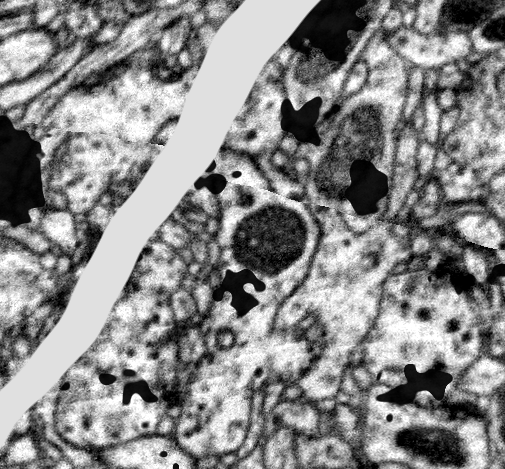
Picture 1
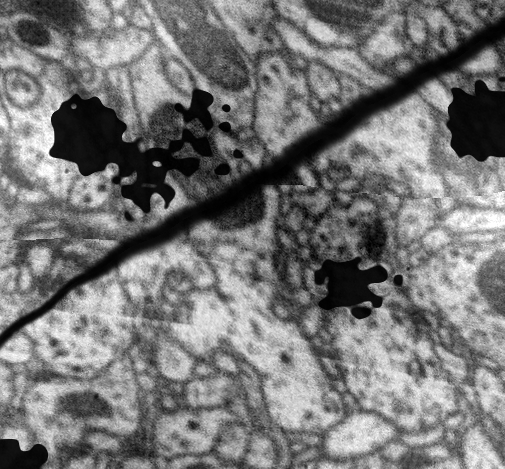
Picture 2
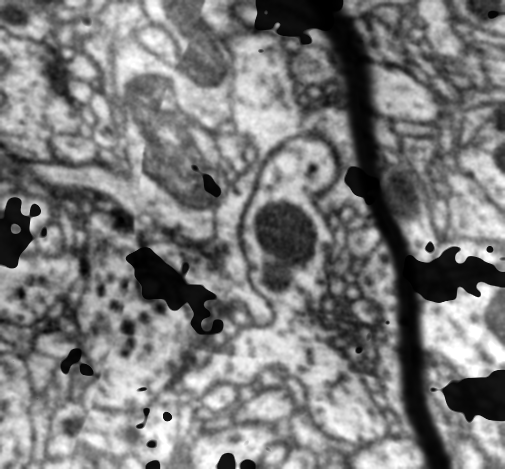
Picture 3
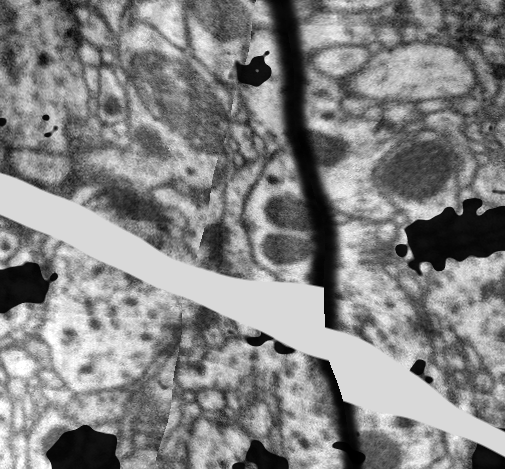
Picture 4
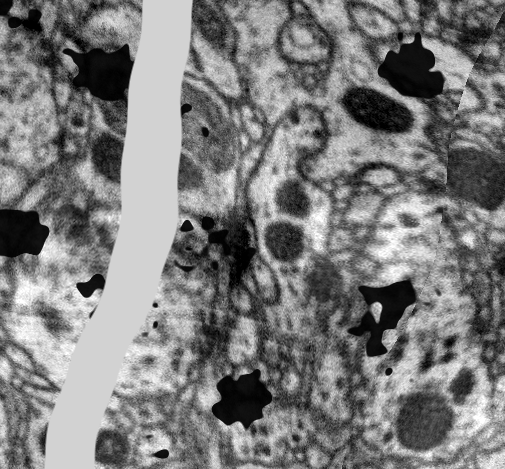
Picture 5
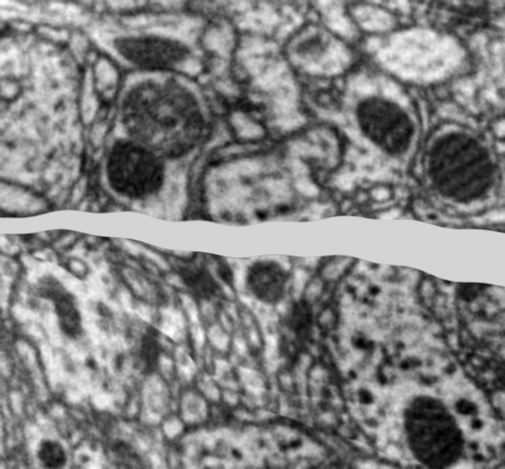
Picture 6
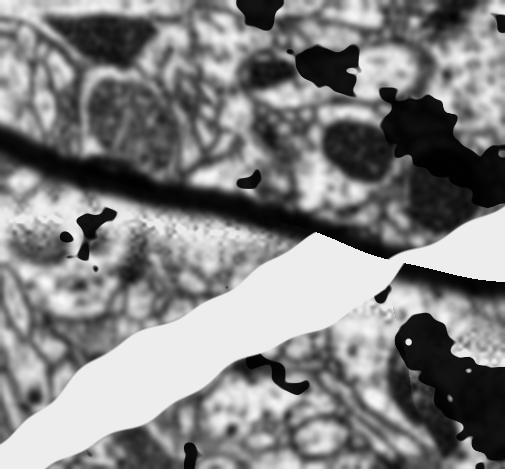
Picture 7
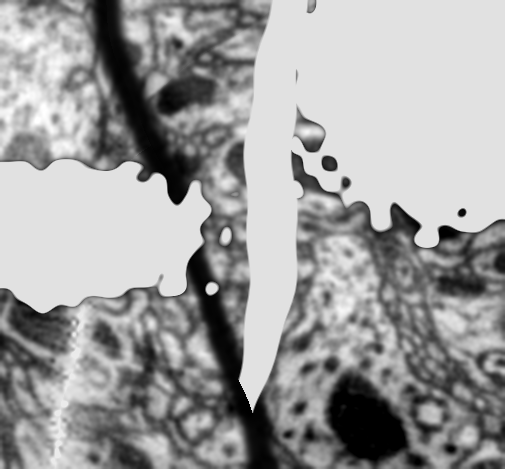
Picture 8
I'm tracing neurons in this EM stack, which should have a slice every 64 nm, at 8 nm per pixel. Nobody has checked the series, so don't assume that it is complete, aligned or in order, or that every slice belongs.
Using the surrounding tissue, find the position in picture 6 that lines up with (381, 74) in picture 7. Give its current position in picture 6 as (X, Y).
(407, 56)

